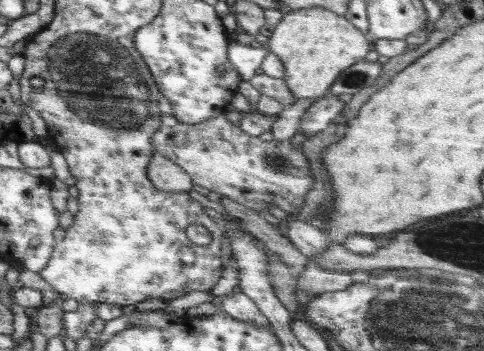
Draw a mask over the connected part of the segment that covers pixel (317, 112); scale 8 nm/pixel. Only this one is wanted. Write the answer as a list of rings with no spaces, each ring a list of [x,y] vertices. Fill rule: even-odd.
[[[325,95],[315,100],[302,115],[298,130],[310,138],[317,132],[332,128],[333,121],[345,106],[346,103],[337,96]]]

